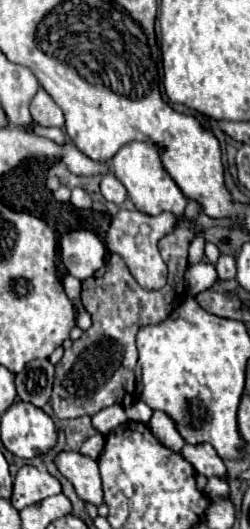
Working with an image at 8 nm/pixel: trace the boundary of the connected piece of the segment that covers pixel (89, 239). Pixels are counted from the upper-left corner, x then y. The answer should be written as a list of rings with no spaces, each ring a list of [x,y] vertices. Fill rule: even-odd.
[[[72,230],[60,240],[60,252],[68,272],[78,280],[86,280],[104,266],[106,246],[92,230]]]

